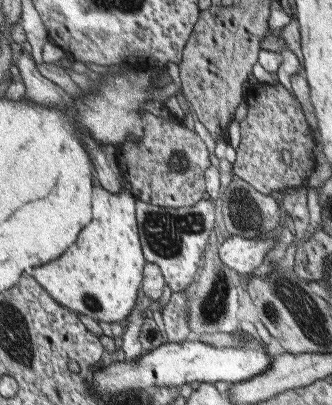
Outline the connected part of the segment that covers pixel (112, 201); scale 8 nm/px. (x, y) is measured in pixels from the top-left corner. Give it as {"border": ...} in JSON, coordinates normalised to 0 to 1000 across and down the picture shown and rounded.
{"border":[[[298,447],[289,457],[289,489],[283,499],[286,546],[256,560],[241,578],[241,593],[229,598],[196,637],[178,637],[172,647],[130,654],[99,667],[105,686],[199,758],[262,775],[292,790],[325,798],[380,798],[395,773],[419,756],[422,726],[434,706],[437,662],[446,642],[437,627],[425,588],[419,553],[416,504],[422,491],[398,472],[392,454],[377,459],[361,477],[322,469]]]}

